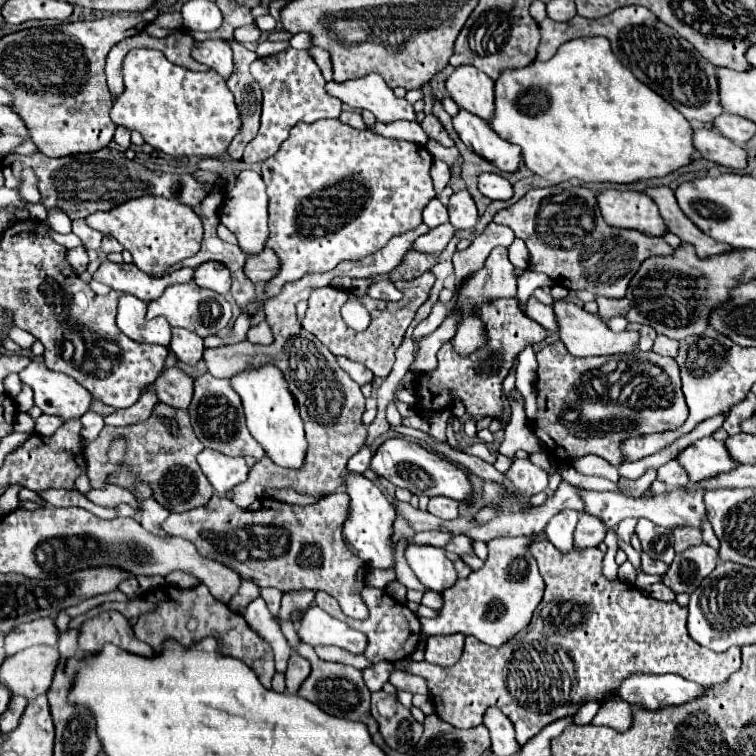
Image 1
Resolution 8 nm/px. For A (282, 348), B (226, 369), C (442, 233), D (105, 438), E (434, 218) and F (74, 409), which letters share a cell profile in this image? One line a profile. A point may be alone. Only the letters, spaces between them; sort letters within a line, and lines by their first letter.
A B
C
D
E
F

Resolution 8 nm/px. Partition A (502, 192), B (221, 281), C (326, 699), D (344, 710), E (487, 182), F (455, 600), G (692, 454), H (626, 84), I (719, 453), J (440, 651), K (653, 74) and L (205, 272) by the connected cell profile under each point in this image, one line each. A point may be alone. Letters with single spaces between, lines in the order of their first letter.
A E
B L
C D
F
G I
H
J
K

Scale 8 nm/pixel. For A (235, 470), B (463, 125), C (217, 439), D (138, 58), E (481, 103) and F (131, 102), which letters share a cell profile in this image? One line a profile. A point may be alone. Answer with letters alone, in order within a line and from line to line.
A
B
C
D F
E

